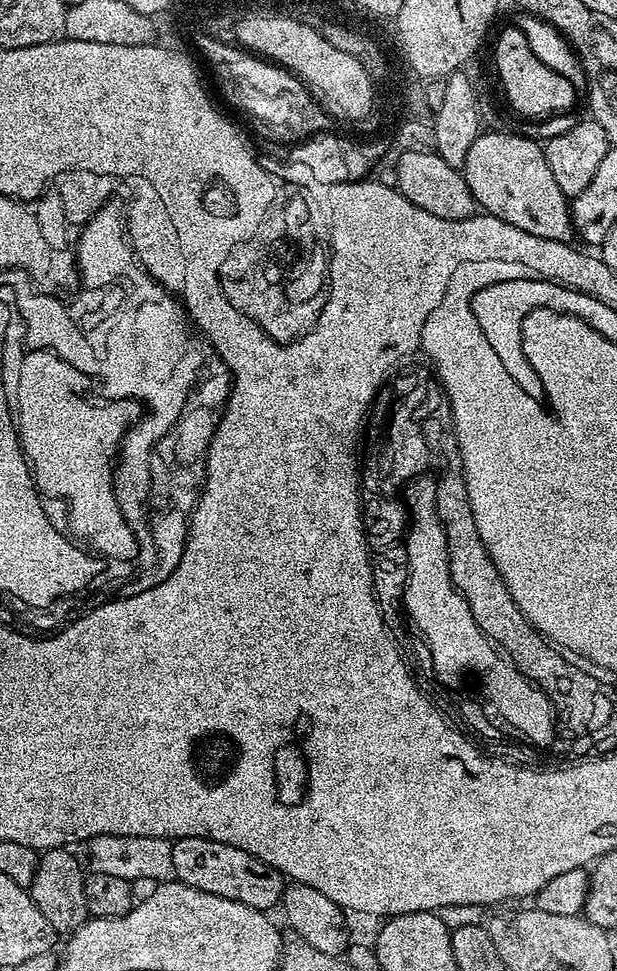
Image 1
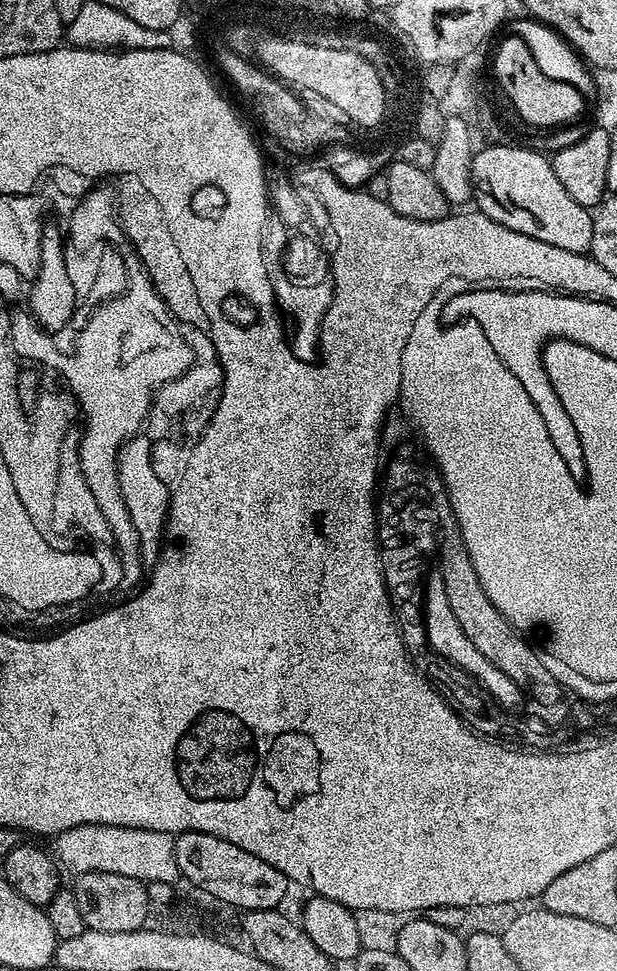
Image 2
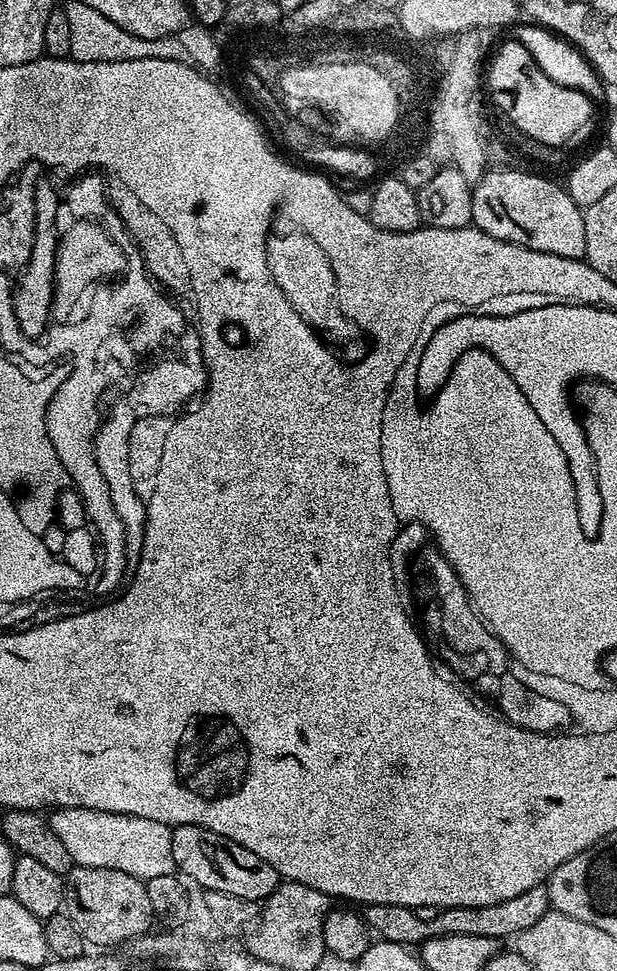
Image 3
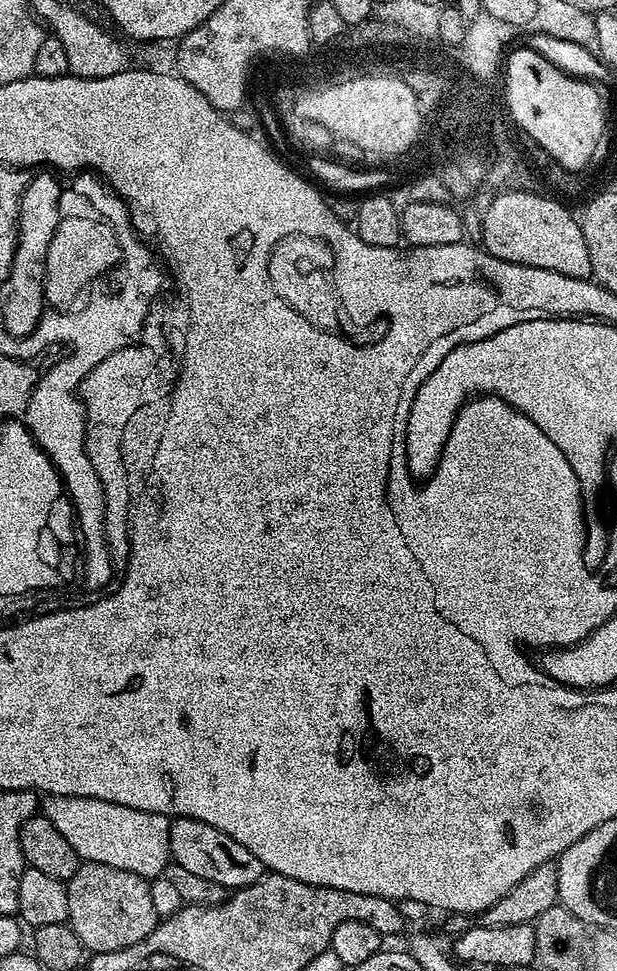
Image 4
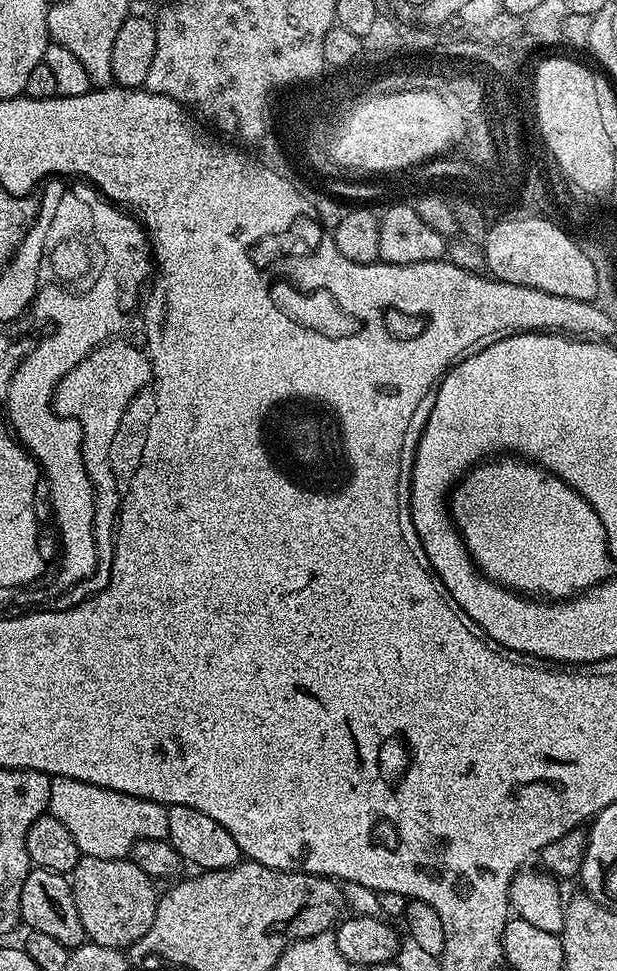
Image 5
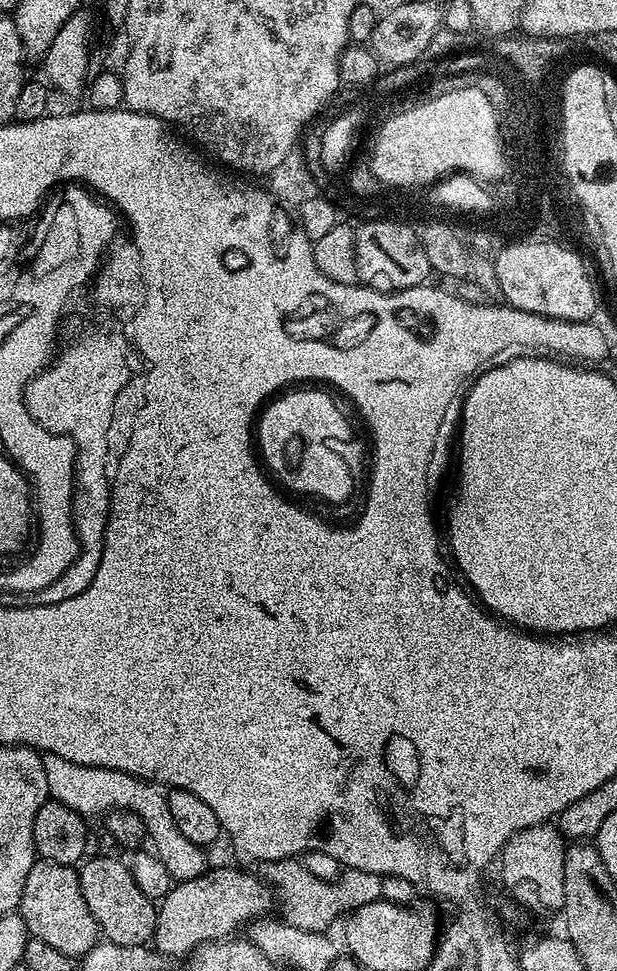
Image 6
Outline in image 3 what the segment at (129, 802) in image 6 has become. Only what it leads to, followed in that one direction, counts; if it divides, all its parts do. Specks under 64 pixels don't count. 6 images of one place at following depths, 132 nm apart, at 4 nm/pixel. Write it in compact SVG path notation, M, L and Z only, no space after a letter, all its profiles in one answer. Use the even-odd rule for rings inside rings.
M57 808L48 816L48 821L54 834L58 834L60 841L66 845L73 865L81 868L122 870L122 874L130 874L142 881L176 872L172 828L162 822L154 822L154 818L138 818L130 814L114 814L89 808Z

